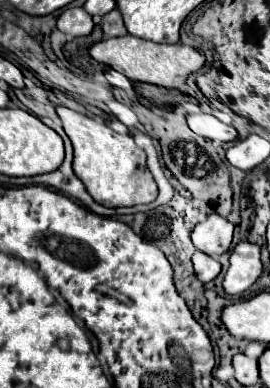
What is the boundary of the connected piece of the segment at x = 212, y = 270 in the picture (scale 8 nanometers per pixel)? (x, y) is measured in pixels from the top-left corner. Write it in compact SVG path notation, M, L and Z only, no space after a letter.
M195 251L191 261L193 261L193 267L195 267L195 275L197 275L197 279L201 283L213 281L219 275L219 271L221 271L219 261L209 257L209 255L205 255L205 253L201 253L201 251Z

